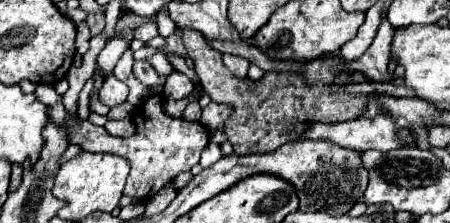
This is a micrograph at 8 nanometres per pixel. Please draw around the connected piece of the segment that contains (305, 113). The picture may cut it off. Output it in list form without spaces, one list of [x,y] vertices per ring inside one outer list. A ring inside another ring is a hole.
[[[193,29],[181,31],[183,45],[187,55],[195,61],[195,71],[201,81],[201,87],[215,103],[229,103],[235,107],[233,115],[225,121],[225,135],[231,141],[237,155],[249,153],[265,153],[275,151],[277,147],[295,141],[301,137],[309,125],[317,121],[337,123],[355,119],[357,113],[365,107],[365,95],[347,95],[347,93],[329,93],[327,85],[333,83],[333,75],[343,69],[329,69],[329,65],[321,65],[321,61],[313,61],[309,69],[305,69],[305,77],[289,77],[279,73],[265,73],[261,81],[239,79],[229,73],[223,63],[223,53],[213,49],[203,33]],[[309,85],[309,87],[307,87]]]

